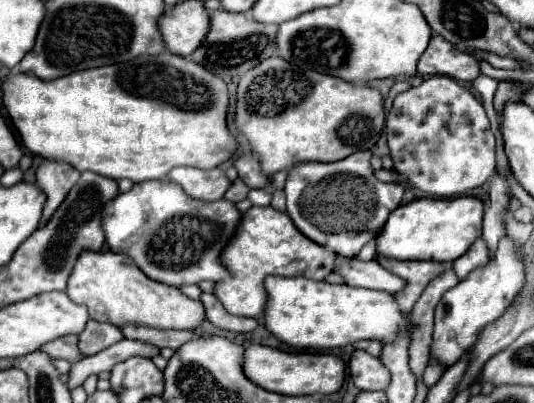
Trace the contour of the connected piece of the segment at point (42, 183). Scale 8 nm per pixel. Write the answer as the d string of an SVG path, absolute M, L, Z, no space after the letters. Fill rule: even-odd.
M45 161L37 169L37 185L47 195L47 201L45 201L45 207L43 207L41 225L45 225L45 221L57 211L57 205L63 203L65 193L69 193L69 189L77 183L77 177L79 177L79 171L73 169L67 163Z

